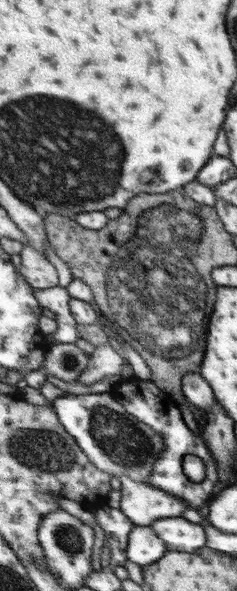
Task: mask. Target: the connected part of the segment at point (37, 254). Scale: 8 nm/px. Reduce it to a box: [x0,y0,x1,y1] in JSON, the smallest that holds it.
[20,244,59,289]

